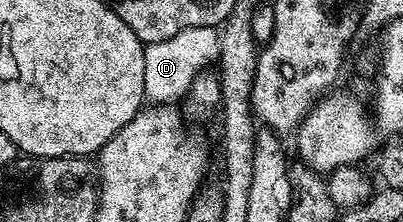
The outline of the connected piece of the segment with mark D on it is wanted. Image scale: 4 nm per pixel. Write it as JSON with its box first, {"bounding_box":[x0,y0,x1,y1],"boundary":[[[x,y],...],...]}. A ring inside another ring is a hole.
{"bounding_box":[144,26,221,104],"boundary":[[[212,26],[184,28],[163,42],[149,43],[144,49],[145,101],[150,104],[174,104],[190,93],[194,79],[219,61],[221,40]]]}

